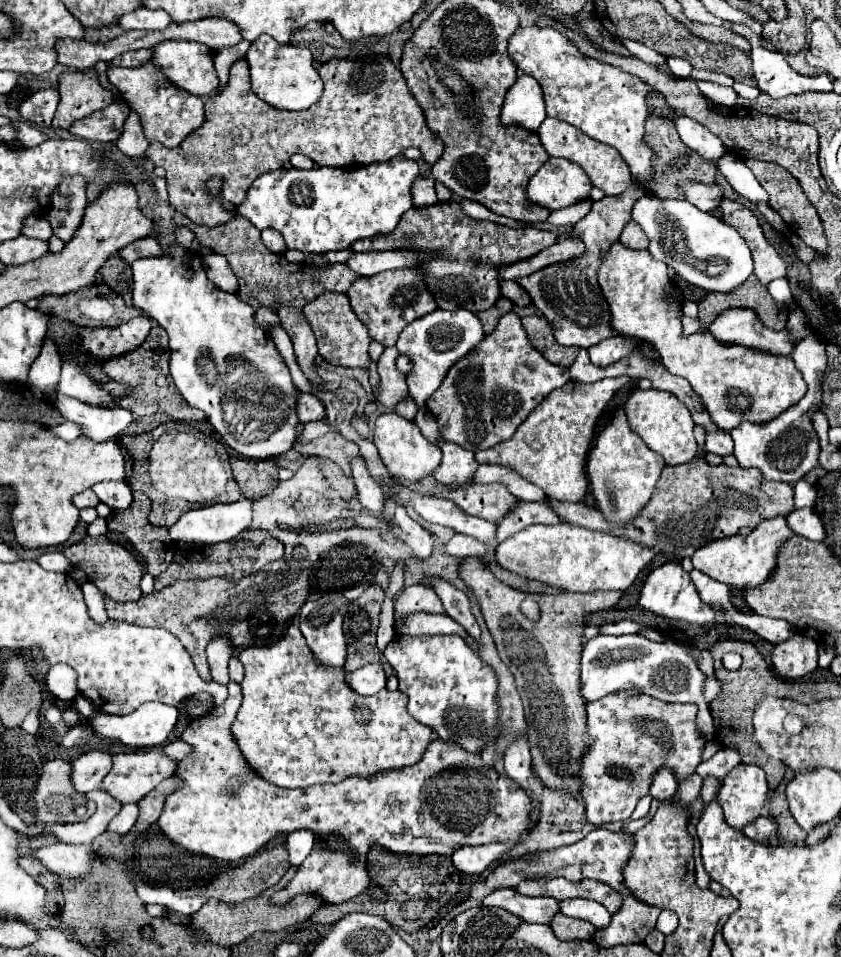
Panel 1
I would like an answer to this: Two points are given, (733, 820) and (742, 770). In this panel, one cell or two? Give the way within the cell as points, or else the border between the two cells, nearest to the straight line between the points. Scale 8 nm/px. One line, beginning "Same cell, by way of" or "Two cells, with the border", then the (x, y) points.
Same cell, by way of (746, 797)

